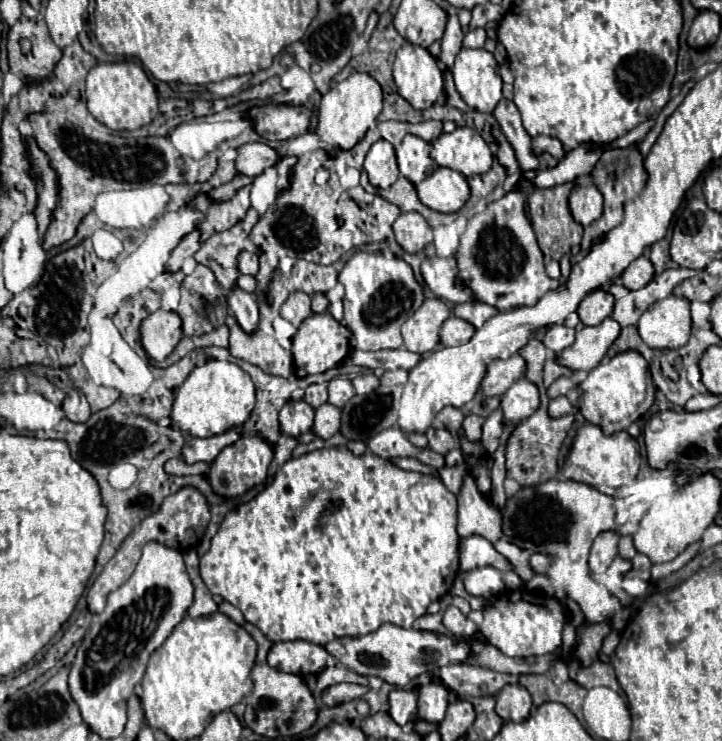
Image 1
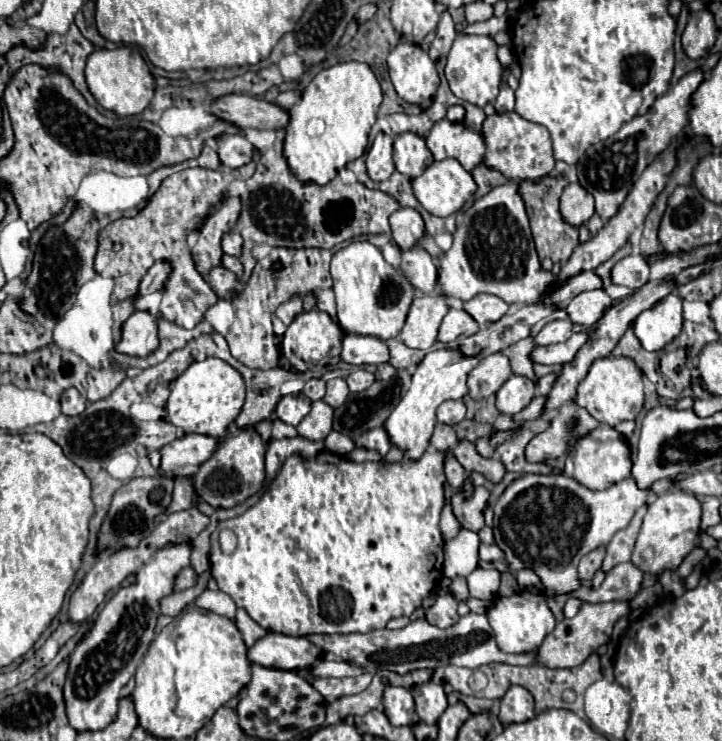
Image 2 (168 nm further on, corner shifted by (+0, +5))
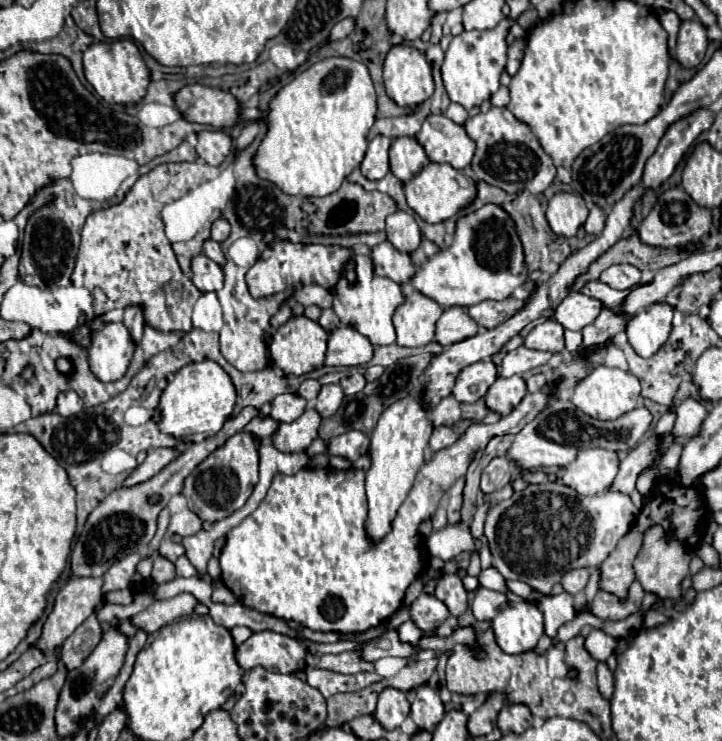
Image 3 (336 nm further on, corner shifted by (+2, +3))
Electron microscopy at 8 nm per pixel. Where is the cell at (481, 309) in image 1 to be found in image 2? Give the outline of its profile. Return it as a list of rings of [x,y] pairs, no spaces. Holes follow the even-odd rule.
[[[476,295],[474,299],[466,301],[464,303],[464,309],[480,323],[480,325],[486,325],[486,323],[494,323],[498,321],[502,315],[506,315],[506,311],[510,309],[510,305],[506,301],[502,301],[500,297],[496,295]]]

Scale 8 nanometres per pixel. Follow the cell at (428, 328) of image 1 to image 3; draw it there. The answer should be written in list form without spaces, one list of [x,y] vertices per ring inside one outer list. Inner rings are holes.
[[[410,285],[404,287],[404,305],[400,305],[392,317],[396,329],[396,343],[402,347],[424,347],[434,341],[434,327],[442,315],[442,307],[424,297],[418,289]]]

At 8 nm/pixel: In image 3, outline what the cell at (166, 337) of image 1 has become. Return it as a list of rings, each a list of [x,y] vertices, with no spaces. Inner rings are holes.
[[[108,323],[96,331],[88,347],[90,369],[100,381],[116,381],[126,373],[136,343],[124,323]]]

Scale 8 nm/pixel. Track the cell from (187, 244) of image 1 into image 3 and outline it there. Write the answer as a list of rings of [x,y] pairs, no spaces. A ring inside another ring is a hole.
[[[130,305],[124,309],[124,325],[128,327],[132,339],[138,343],[144,329],[144,313],[140,305]]]

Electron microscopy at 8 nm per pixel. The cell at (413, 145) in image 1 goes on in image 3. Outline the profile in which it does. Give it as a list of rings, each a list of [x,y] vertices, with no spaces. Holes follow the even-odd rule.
[[[398,137],[390,147],[390,171],[400,181],[410,181],[422,167],[430,163],[424,147],[414,137]]]

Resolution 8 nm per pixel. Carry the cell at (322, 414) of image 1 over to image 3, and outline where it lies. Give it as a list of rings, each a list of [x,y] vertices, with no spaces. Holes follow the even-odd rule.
[[[308,407],[296,421],[280,423],[276,435],[272,437],[272,443],[284,453],[306,451],[306,447],[318,437],[320,421],[320,413],[316,413],[314,407]]]

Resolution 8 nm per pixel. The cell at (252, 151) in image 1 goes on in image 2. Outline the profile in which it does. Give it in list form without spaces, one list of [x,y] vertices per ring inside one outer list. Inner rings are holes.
[[[224,133],[224,135],[216,137],[216,143],[218,143],[218,157],[224,167],[236,169],[236,167],[246,165],[252,159],[254,145],[250,141],[246,141],[242,135]]]

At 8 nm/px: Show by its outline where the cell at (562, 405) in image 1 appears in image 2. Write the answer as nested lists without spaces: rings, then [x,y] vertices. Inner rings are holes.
[[[540,395],[534,397],[532,403],[528,407],[524,407],[520,413],[512,415],[512,419],[516,419],[516,421],[532,421],[532,419],[538,419],[538,415],[542,415],[542,399],[546,399],[546,397],[540,397]]]

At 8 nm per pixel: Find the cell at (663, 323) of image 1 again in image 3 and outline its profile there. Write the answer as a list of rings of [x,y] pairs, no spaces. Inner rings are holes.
[[[654,303],[628,321],[626,335],[640,357],[650,357],[664,345],[672,331],[672,317],[674,309],[670,305]]]

